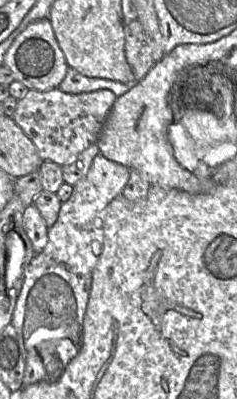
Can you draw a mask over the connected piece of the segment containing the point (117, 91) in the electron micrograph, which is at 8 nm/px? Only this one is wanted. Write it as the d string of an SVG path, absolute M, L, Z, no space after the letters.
M69 67L67 74L59 89L65 93L80 94L93 92L101 89L111 90L117 97L124 95L128 92L134 84L124 84L119 81L109 79L101 79L97 77L87 77L77 70Z

